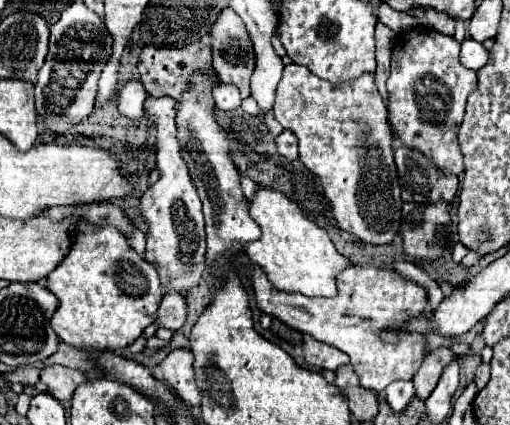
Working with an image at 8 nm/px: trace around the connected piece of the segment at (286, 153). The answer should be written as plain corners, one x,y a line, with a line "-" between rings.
283,131
277,139
277,149
283,157
287,157
289,161
295,161
297,159
297,137
293,135
293,131

